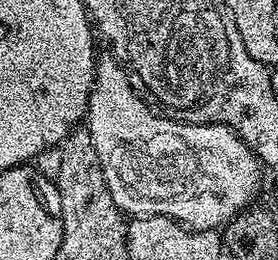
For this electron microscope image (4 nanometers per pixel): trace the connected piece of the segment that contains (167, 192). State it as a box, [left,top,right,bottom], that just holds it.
[87,54,261,231]

